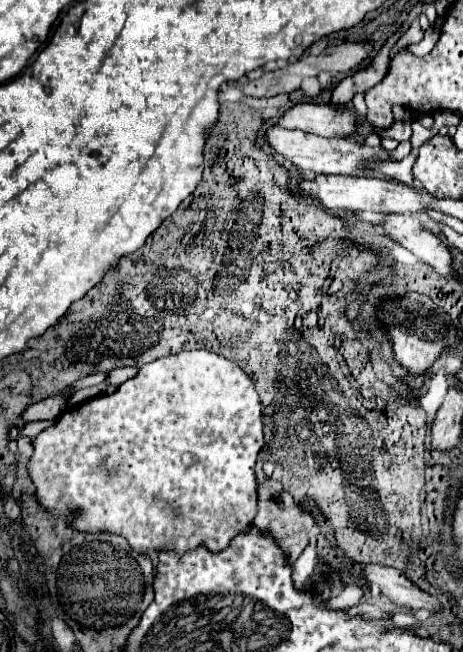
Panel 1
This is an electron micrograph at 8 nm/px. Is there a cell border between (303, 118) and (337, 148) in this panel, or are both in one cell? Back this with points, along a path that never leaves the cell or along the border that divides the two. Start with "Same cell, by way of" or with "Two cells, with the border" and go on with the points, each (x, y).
Two cells, with the border (277, 125), (279, 127), (282, 127), (283, 129), (301, 130), (305, 133), (320, 135), (321, 137), (335, 137)

